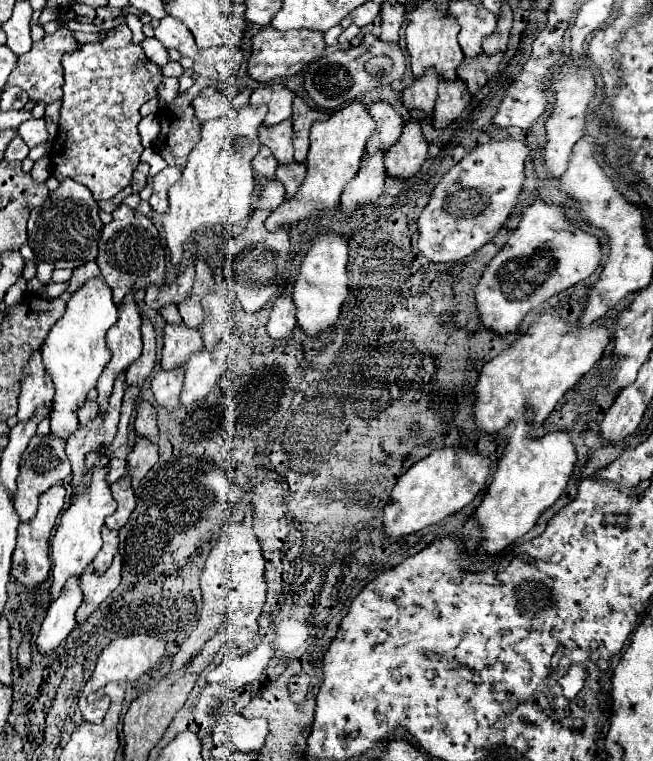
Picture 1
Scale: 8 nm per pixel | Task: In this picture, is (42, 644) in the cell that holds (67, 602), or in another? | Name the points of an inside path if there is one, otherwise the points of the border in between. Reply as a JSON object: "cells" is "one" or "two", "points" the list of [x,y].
{"cells":"one","points":[[55,632]]}

